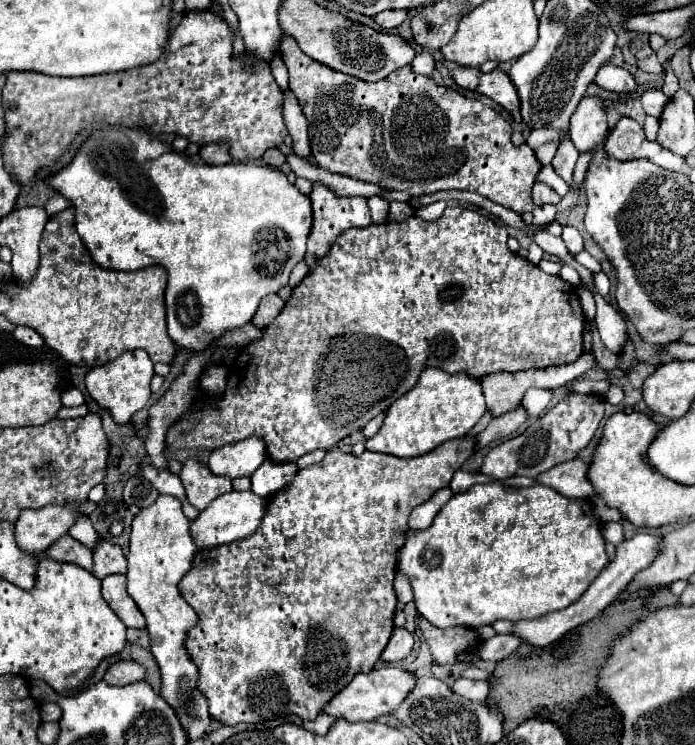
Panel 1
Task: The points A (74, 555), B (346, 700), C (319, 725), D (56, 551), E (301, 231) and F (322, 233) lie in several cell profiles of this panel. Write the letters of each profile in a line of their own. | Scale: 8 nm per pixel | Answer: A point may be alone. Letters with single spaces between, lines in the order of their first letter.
A D
B
C
E
F

